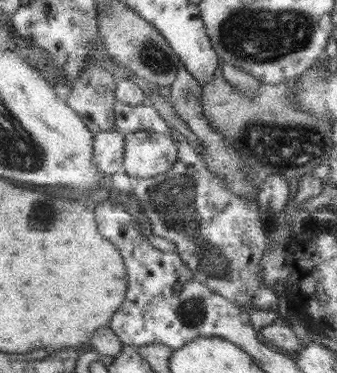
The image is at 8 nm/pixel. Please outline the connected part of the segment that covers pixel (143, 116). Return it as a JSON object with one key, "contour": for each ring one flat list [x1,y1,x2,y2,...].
{"contour":[[115,103,115,119,120,129,128,132,136,132,143,130,156,131,162,134,167,134,173,139,171,129,167,125,165,119,161,119,161,115,155,107,149,103,143,105,131,106,125,103]]}

